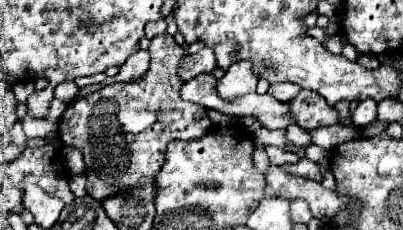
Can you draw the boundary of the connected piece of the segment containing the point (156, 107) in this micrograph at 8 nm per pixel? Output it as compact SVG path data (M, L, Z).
M160 34L152 38L150 44L150 70L136 82L126 84L106 84L104 88L92 92L84 98L74 98L68 102L62 120L58 124L58 136L64 146L74 146L84 154L86 162L86 192L96 200L106 200L110 196L126 194L134 188L142 178L154 178L162 168L166 146L178 138L202 138L212 128L208 112L204 106L186 102L180 98L180 86L184 84L178 76L180 62L184 58L184 50L174 42L170 34Z

